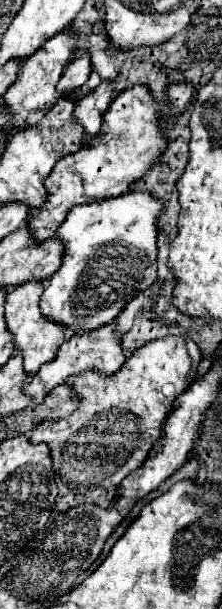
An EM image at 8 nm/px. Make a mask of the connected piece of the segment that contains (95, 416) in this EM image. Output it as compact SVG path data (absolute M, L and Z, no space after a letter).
M169 335L139 347L113 375L89 369L71 377L75 393L81 395L79 407L65 419L35 425L29 433L33 443L49 443L59 485L57 511L67 511L81 503L99 507L111 505L117 485L143 465L147 453L161 437L177 395L195 379L197 373L191 371L191 367L193 359L189 357L185 339Z

